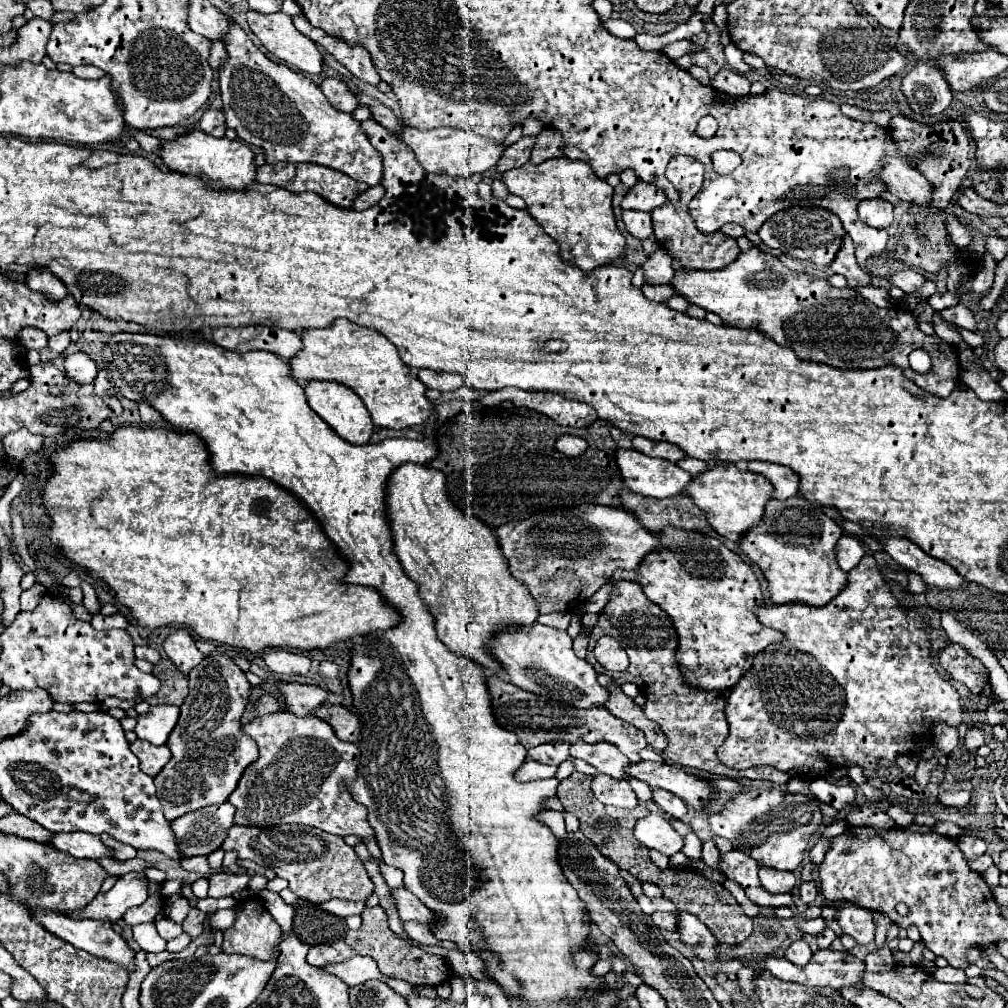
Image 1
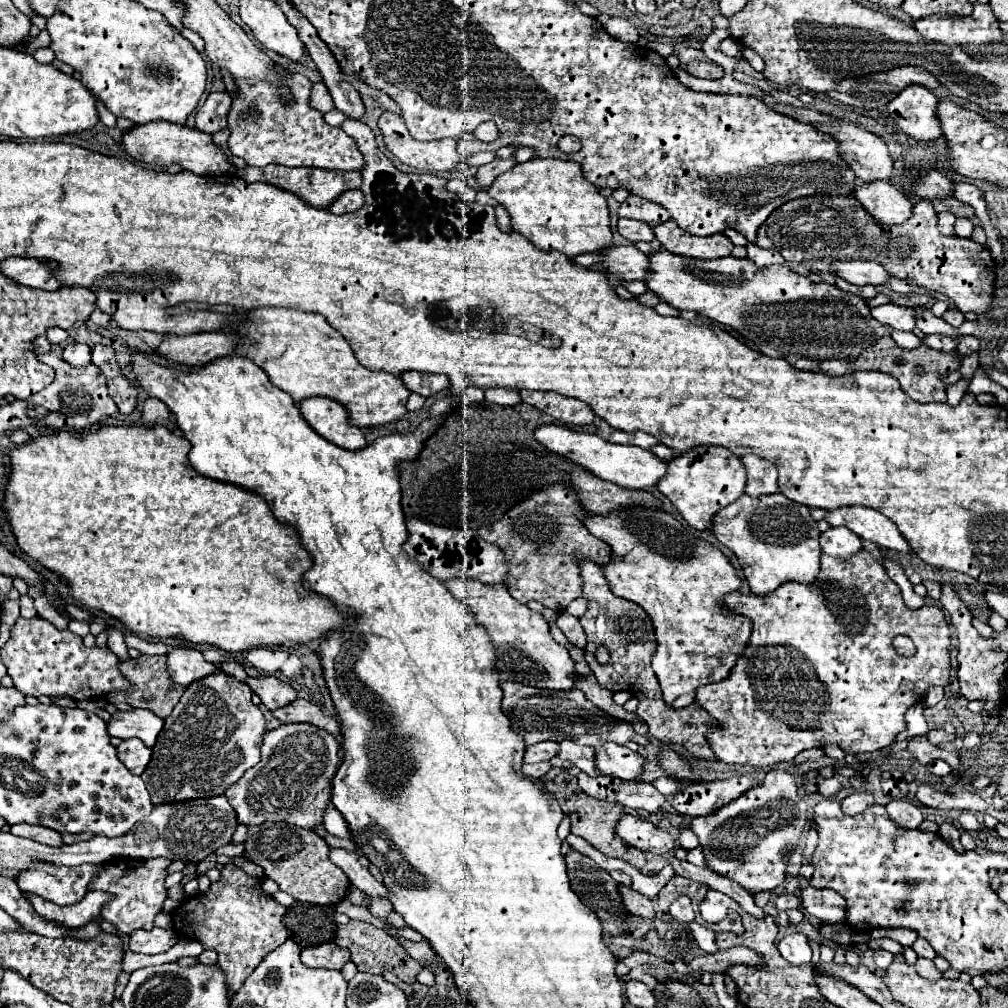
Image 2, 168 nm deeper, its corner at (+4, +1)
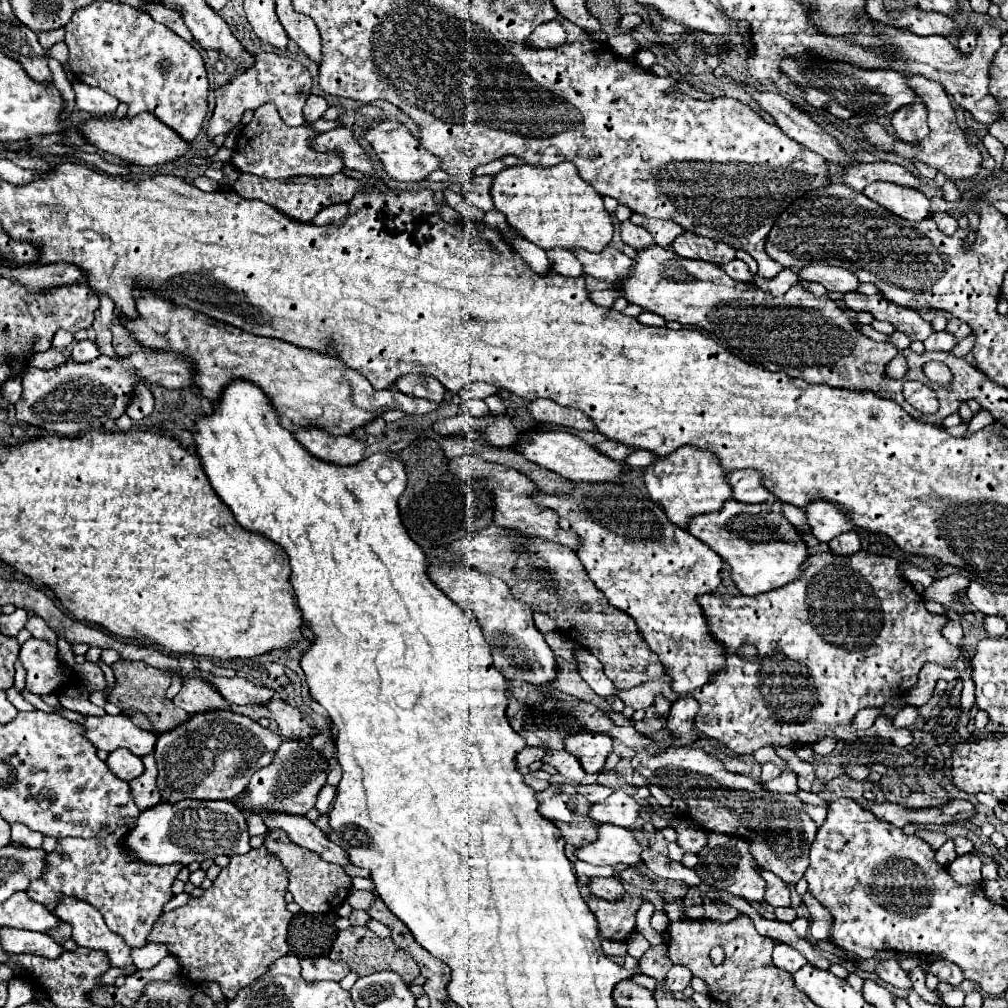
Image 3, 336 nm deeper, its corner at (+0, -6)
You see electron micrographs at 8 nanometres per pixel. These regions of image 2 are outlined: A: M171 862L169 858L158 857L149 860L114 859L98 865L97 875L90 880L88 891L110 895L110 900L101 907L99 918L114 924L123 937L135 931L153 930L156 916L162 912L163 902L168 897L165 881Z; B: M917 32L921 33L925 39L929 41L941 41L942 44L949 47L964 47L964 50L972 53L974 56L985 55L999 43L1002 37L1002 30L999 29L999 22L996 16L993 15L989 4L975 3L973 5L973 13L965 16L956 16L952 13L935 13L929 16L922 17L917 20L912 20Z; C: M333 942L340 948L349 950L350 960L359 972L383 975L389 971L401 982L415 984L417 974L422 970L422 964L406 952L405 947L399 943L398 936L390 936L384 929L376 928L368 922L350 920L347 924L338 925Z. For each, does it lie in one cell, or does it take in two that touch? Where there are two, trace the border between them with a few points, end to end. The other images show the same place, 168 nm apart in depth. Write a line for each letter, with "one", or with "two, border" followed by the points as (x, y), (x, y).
A: one
B: one
C: one

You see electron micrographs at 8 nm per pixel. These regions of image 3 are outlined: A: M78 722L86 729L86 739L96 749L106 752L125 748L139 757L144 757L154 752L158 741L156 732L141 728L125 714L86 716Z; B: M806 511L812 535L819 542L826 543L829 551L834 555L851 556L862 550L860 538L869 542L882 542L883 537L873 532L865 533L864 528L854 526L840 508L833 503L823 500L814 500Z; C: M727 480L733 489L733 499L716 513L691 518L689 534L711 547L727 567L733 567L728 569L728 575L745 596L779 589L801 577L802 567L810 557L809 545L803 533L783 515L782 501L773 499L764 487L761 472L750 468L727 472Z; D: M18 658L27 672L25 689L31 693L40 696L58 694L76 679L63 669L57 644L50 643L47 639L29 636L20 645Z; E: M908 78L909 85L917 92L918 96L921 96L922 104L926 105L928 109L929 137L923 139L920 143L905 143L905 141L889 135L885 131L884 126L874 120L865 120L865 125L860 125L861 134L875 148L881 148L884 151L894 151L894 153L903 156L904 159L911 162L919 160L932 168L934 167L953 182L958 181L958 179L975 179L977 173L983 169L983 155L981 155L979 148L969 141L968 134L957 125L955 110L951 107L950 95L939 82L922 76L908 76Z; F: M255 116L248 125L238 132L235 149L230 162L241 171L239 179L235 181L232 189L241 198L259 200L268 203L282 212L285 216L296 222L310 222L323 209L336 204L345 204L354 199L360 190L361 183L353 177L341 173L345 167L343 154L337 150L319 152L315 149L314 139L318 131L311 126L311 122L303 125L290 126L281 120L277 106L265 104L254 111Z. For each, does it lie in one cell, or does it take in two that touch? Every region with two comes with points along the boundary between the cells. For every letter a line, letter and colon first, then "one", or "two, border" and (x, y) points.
A: one
B: two, border (860, 537), (855, 531), (849, 530), (841, 532), (826, 543)
C: two, border (733, 499), (748, 503), (765, 502), (772, 499)
D: one
E: one
F: two, border (241, 172), (272, 179), (340, 173)

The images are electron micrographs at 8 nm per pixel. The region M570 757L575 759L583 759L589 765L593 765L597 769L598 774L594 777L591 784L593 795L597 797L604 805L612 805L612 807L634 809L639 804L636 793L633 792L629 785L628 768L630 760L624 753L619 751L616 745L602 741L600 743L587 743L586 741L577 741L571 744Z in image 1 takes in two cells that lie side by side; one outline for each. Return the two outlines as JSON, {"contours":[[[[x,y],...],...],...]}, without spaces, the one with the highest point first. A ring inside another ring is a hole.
{"contours":[[[[577,741],[571,744],[570,757],[583,759],[597,769],[598,774],[609,775],[615,779],[628,780],[630,760],[619,751],[616,745],[602,741],[587,743]]],[[[605,774],[593,776],[591,790],[598,801],[612,807],[634,809],[640,802],[628,780],[615,779]]]]}

